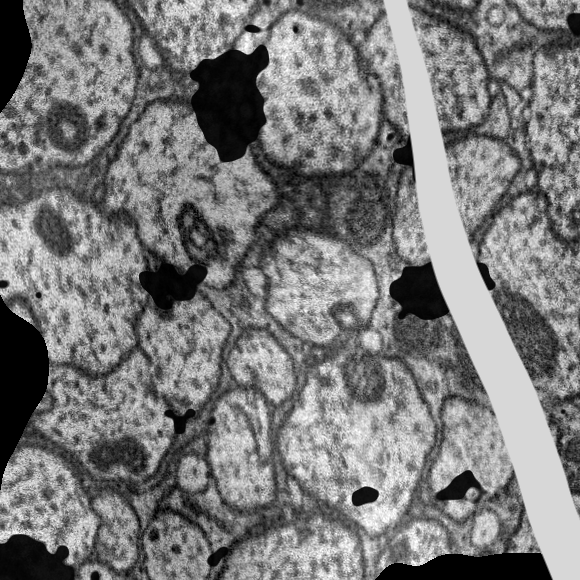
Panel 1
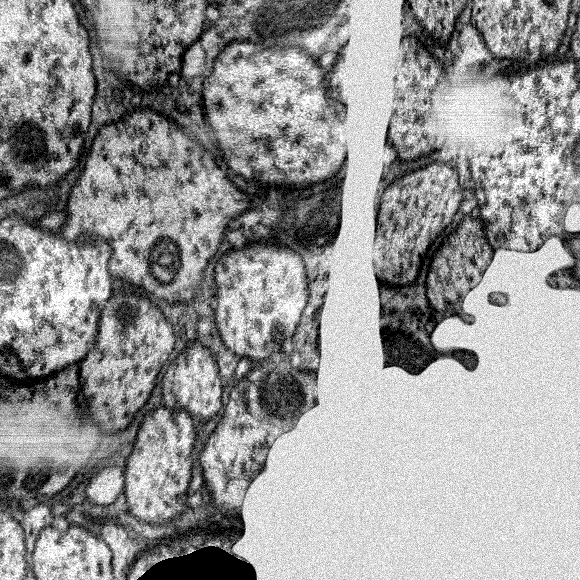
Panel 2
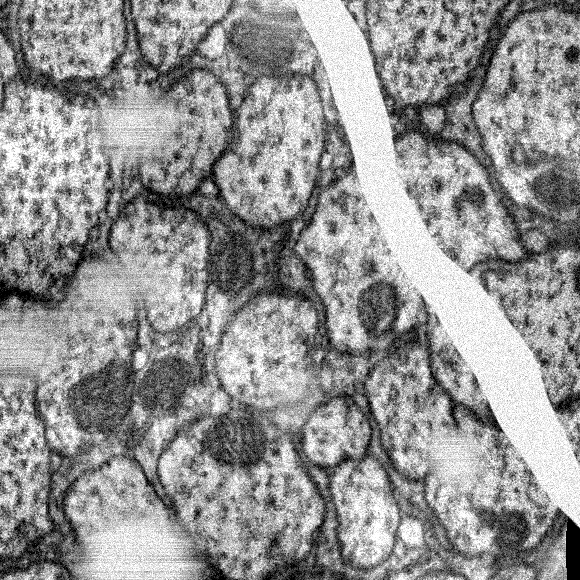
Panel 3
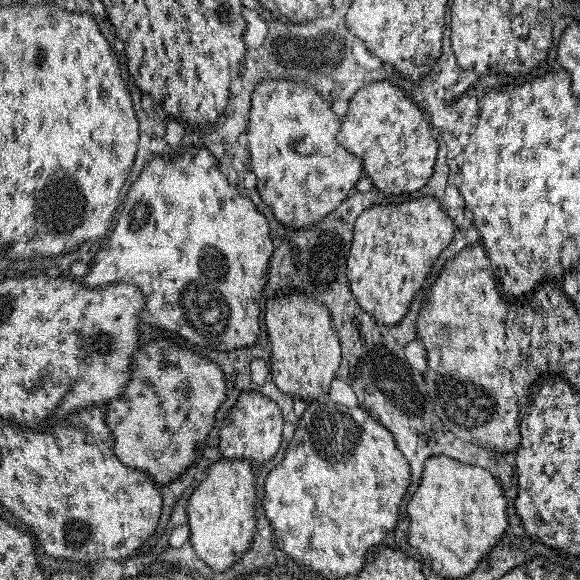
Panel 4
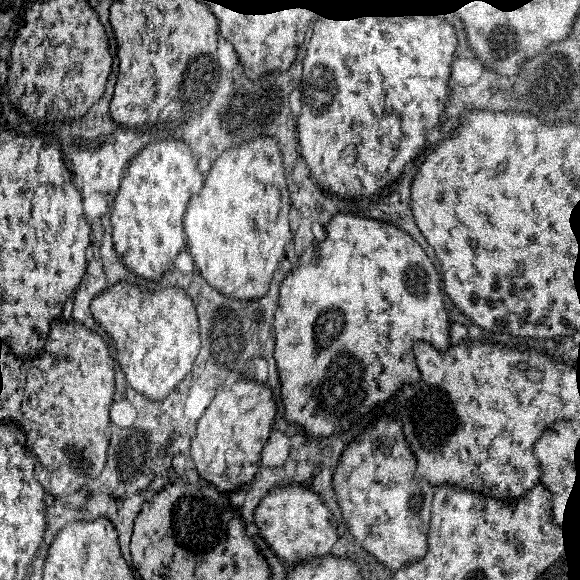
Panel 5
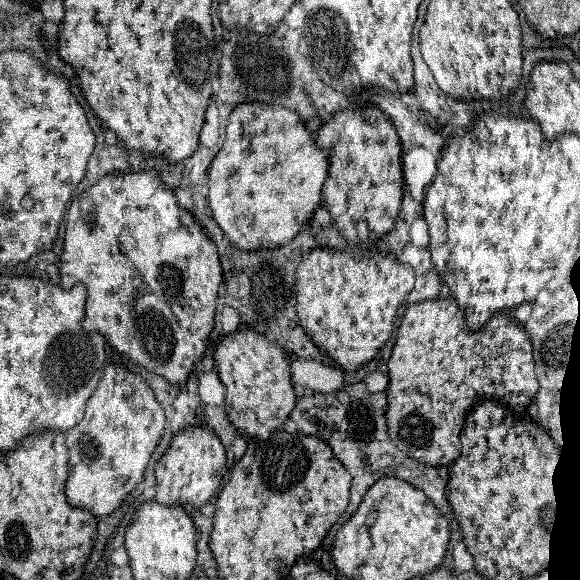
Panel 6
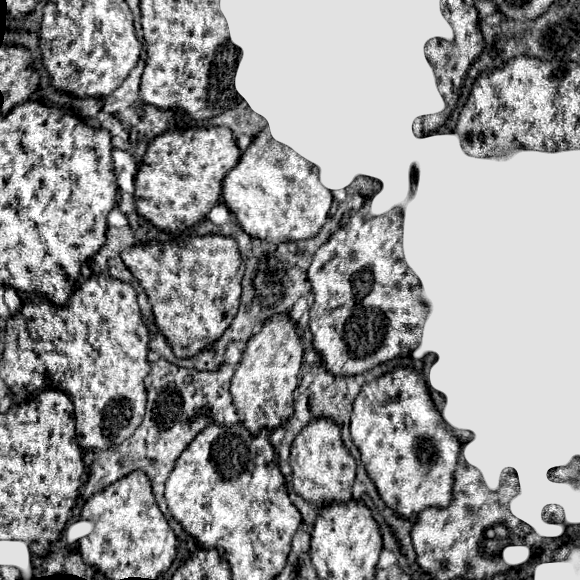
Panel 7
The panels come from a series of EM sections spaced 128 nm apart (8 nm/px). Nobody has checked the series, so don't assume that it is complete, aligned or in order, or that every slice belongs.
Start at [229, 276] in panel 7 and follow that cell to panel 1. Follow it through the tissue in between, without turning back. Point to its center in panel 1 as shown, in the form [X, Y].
[464, 184]

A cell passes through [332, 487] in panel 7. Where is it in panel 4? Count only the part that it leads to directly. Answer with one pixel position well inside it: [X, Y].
[253, 428]

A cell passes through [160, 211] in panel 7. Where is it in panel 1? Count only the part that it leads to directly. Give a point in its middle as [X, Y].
[445, 82]

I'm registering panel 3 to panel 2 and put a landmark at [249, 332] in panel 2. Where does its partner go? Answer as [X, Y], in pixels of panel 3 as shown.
[272, 378]

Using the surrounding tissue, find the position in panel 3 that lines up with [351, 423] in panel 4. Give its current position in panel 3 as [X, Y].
[214, 436]

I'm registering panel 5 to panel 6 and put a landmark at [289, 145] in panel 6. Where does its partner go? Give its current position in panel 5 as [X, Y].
[220, 195]

